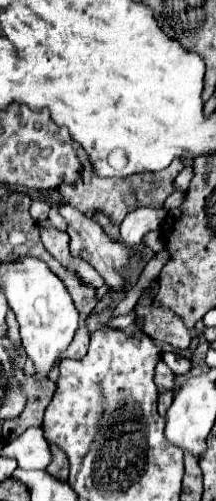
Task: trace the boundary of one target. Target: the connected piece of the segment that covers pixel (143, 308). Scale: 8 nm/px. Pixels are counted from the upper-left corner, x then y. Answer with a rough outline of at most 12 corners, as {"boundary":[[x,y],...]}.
{"boundary":[[151,297],[139,299],[137,317],[143,331],[159,343],[181,351],[191,333],[169,309],[151,307]]}

